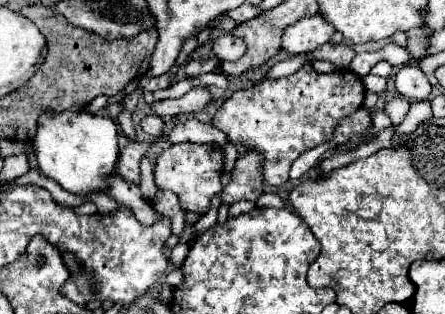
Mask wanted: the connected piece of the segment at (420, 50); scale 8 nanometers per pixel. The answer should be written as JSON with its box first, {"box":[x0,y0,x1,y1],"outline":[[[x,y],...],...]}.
{"box":[407,29,429,61],"outline":[[[411,29],[407,31],[411,35],[411,43],[407,43],[407,51],[411,53],[411,57],[417,61],[421,57],[425,57],[425,47],[427,47],[427,39],[429,39],[429,33],[427,29]]]}

